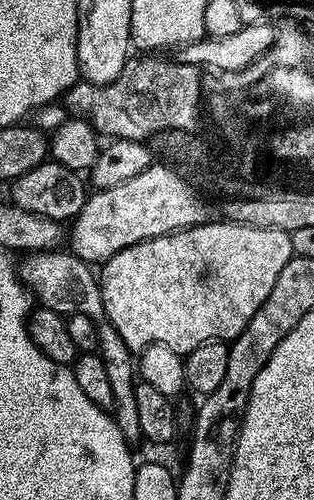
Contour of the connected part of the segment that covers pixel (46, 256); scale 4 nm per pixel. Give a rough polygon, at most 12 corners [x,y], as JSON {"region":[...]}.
{"region":[[70,251],[31,252],[20,275],[39,304],[97,322],[112,414],[141,438],[134,355],[105,319],[91,266]]}

